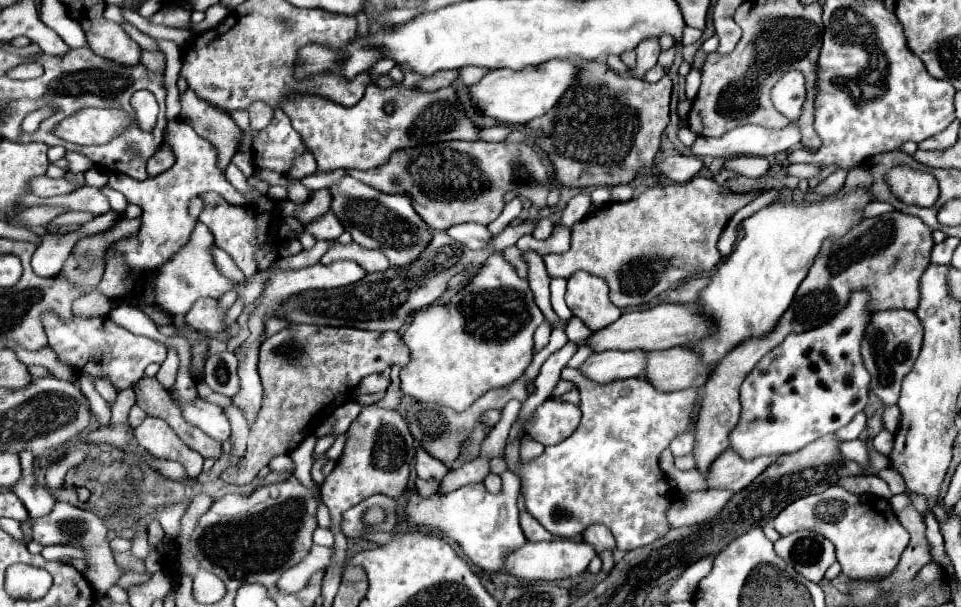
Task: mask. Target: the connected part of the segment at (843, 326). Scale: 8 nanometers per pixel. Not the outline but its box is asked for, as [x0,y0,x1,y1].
[729,292,871,460]

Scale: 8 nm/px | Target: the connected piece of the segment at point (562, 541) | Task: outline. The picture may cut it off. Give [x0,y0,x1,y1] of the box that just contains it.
[503,538,595,580]

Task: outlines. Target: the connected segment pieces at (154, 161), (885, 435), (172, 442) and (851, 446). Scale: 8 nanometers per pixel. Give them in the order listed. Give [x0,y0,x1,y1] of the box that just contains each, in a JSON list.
[[147,144,175,176],[873,428,893,454],[135,416,201,478],[839,440,867,464]]

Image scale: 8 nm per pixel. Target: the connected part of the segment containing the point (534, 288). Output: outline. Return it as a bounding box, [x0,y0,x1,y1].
[523,250,559,326]

